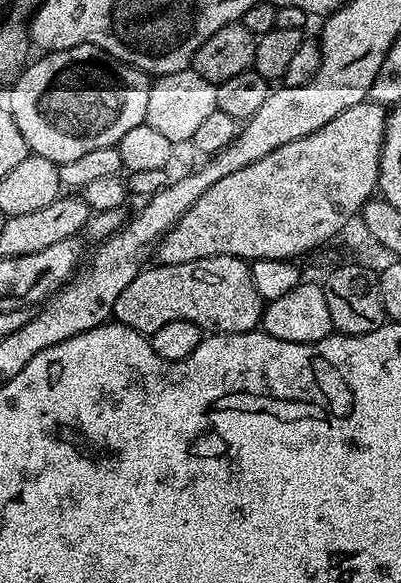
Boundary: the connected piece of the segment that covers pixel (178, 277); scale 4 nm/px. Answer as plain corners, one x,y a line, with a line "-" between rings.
208,256
188,264
150,264
120,292
113,321
147,336
172,320
188,320
210,334
246,334
259,329
264,303
252,284
250,262
236,256

